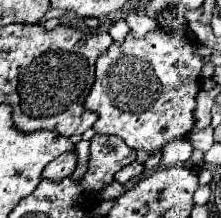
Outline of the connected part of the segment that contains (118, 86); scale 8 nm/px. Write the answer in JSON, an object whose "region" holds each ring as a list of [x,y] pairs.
{"region":[[[152,31],[142,39],[126,37],[124,45],[112,43],[106,55],[98,57],[96,63],[96,81],[86,99],[86,109],[96,111],[100,119],[94,123],[96,133],[116,135],[126,141],[126,145],[134,151],[144,149],[146,153],[162,151],[170,141],[178,137],[186,137],[194,127],[194,109],[196,109],[196,93],[200,91],[200,69],[202,57],[194,53],[194,43],[184,35],[184,31]]]}

